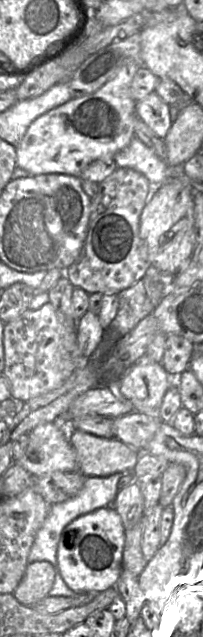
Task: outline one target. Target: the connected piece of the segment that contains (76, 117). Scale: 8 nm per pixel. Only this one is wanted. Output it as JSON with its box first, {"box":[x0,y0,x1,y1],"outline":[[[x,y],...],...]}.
{"box":[16,59,139,177],"outline":[[[126,59],[116,75],[102,85],[96,92],[68,102],[36,118],[28,127],[16,147],[16,166],[30,172],[33,176],[42,174],[64,174],[80,177],[81,172],[93,161],[113,158],[125,148],[135,136],[135,104],[131,94],[131,83],[139,65],[133,59]]]}

